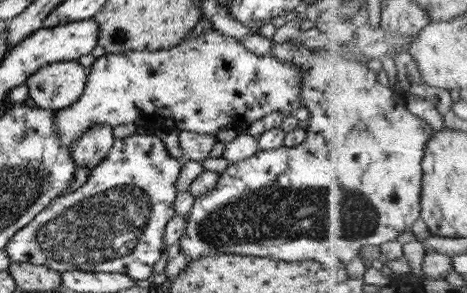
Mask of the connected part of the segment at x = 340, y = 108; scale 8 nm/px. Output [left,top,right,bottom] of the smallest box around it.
[179,40,434,267]

